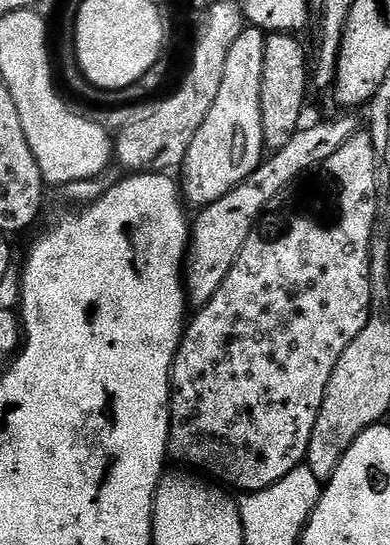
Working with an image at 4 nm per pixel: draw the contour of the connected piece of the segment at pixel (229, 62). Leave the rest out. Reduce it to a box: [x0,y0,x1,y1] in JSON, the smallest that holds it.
[181,25,267,209]

